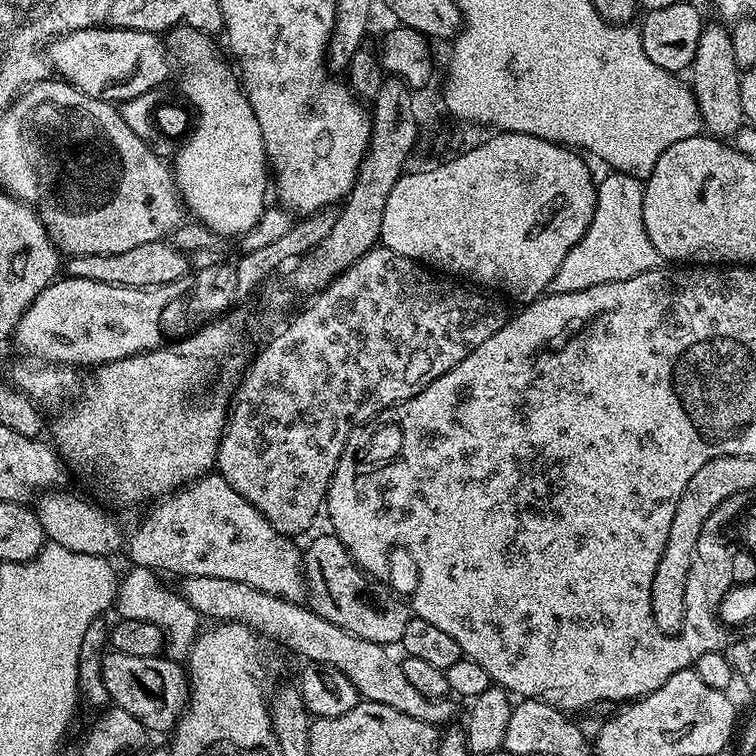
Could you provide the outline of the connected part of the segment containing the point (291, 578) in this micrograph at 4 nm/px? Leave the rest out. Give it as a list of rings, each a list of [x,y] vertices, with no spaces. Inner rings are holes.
[[[209,474],[201,476],[192,481],[191,484],[163,497],[159,502],[153,503],[152,508],[148,512],[148,517],[141,522],[137,528],[132,528],[128,532],[128,537],[124,540],[124,532],[120,529],[120,524],[116,520],[111,520],[106,513],[102,512],[96,505],[91,504],[88,500],[83,500],[80,496],[71,496],[68,492],[60,492],[64,490],[48,490],[39,497],[38,503],[35,505],[34,511],[36,517],[42,522],[42,530],[45,537],[53,544],[61,544],[66,546],[66,550],[74,550],[78,554],[94,554],[95,556],[111,557],[111,552],[116,552],[124,544],[124,552],[132,559],[131,563],[138,567],[151,568],[157,574],[163,572],[173,572],[176,578],[185,576],[209,576],[210,578],[226,578],[233,580],[239,584],[246,584],[249,588],[257,592],[265,592],[271,596],[281,596],[284,600],[303,601],[306,596],[304,586],[304,565],[302,563],[302,552],[298,547],[295,548],[293,541],[289,537],[284,536],[278,530],[274,530],[274,526],[270,526],[270,522],[266,522],[266,518],[261,514],[253,504],[246,502],[246,498],[242,498],[242,494],[238,494],[238,490],[234,490],[234,486],[230,486],[230,482],[226,482],[218,474]]]

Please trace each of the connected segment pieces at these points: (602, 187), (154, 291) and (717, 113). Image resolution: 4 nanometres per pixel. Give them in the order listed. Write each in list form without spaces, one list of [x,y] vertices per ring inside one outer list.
[[[609,171],[607,175],[604,181],[601,179],[597,183],[596,209],[586,234],[582,234],[582,238],[568,251],[566,258],[562,258],[562,266],[558,266],[558,274],[554,274],[550,285],[553,293],[577,292],[606,282],[622,282],[626,278],[634,278],[638,274],[661,267],[662,257],[658,250],[654,250],[654,242],[650,242],[650,234],[646,234],[646,222],[642,218],[644,181],[625,172]]]
[[[71,275],[57,278],[30,302],[16,324],[14,341],[25,357],[49,364],[114,362],[161,347],[166,336],[156,336],[156,320],[161,320],[164,308],[176,312],[176,300],[180,300],[179,280],[152,288],[128,288]]]
[[[705,23],[698,38],[698,50],[690,69],[690,87],[698,102],[703,131],[717,138],[732,138],[746,124],[740,93],[742,69],[735,62],[731,31],[723,23],[715,23]]]

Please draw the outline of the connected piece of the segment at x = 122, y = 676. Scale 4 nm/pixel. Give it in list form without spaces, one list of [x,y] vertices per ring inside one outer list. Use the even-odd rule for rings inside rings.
[[[115,650],[109,651],[101,662],[101,678],[108,691],[109,701],[122,710],[134,714],[138,722],[149,733],[165,732],[171,733],[176,727],[176,721],[180,719],[189,699],[190,685],[183,667],[180,668],[172,660],[167,660],[167,655],[159,656],[123,656],[122,653]]]

